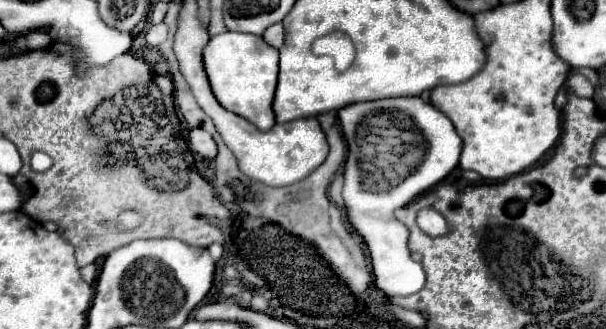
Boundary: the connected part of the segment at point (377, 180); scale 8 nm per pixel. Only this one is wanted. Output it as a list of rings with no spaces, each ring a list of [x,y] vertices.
[[[387,98],[375,102],[357,102],[341,108],[337,116],[349,146],[349,156],[343,174],[345,210],[347,210],[349,224],[367,244],[373,274],[375,274],[375,286],[383,290],[387,296],[415,294],[425,286],[425,270],[419,262],[411,260],[407,250],[409,230],[405,224],[395,220],[393,212],[409,204],[421,192],[433,188],[459,164],[461,138],[457,136],[451,120],[443,112],[437,112],[429,102],[423,102],[421,98]]]

